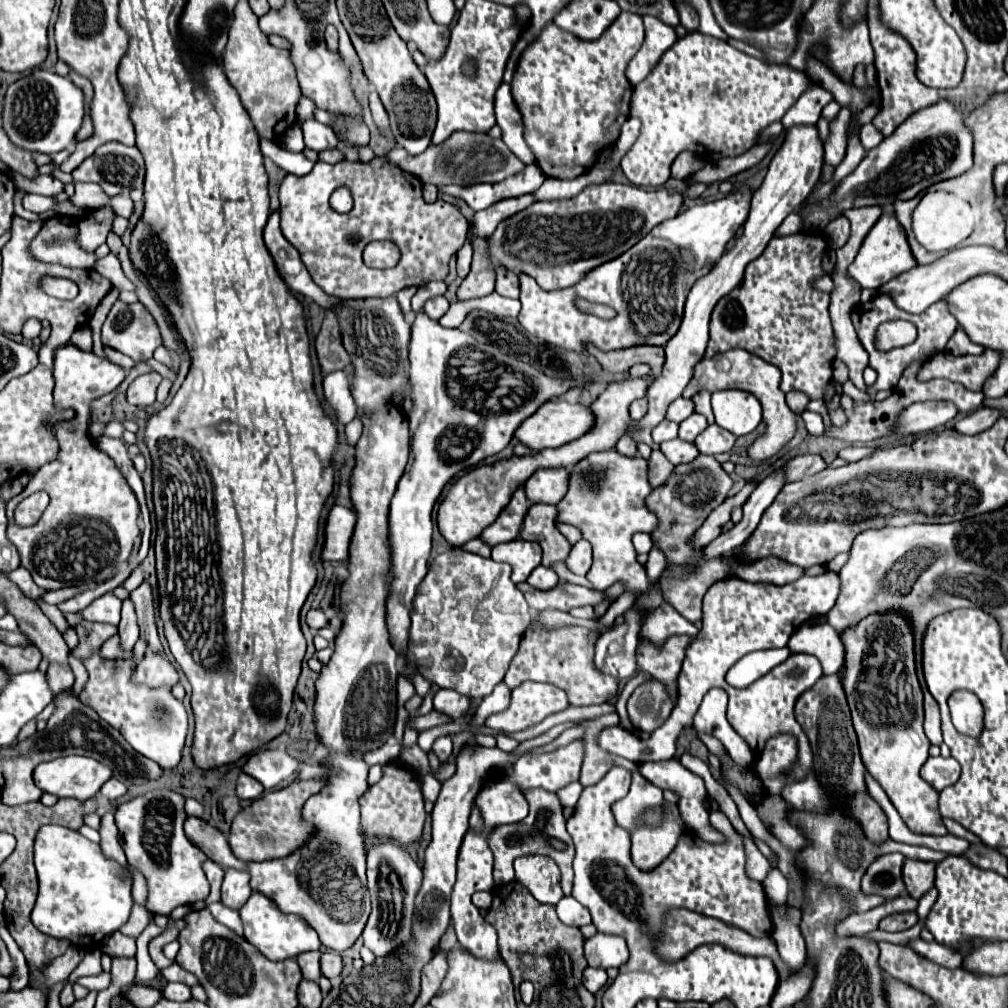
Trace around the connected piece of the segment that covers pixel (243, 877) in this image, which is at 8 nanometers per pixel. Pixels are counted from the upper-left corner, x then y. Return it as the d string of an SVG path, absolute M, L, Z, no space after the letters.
M227 870L223 888L221 888L221 904L225 904L231 910L239 910L251 896L249 886L249 874L239 870Z

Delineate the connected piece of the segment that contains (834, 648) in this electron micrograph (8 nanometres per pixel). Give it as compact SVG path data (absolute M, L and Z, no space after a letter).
M829 624L801 626L787 642L791 652L805 652L819 658L823 674L835 674L843 664L843 644L839 634Z

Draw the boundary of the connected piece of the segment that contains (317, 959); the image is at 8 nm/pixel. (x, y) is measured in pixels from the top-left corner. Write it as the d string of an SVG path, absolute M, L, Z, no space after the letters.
M321 950L317 952L305 952L305 954L301 954L301 956L297 956L297 962L299 962L299 966L301 966L301 972L303 972L303 976L307 978L307 980L313 980L313 982L317 982L319 978L321 978Z

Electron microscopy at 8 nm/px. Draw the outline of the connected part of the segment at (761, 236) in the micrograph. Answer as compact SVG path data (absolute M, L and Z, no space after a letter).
M817 126L789 128L783 146L777 150L777 154L773 156L773 160L769 164L769 170L767 170L767 176L765 176L761 188L753 194L751 212L745 222L743 236L729 242L729 250L725 250L725 256L721 256L721 260L713 266L713 272L709 272L709 276L703 276L701 280L697 280L697 284L693 286L693 290L687 296L681 328L665 346L667 360L665 360L663 372L653 382L653 386L649 386L649 392L647 392L649 412L645 414L645 418L635 422L635 426L633 426L635 442L645 442L652 450L659 449L659 444L655 444L651 438L651 430L661 420L665 420L665 412L667 412L669 404L673 400L677 400L683 394L685 386L691 382L693 370L699 364L699 360L703 358L705 348L707 348L709 318L711 318L715 304L719 302L719 298L729 294L741 282L745 266L763 254L763 250L767 248L769 240L773 238L773 234L781 226L781 222L793 210L799 210L803 206L803 202L809 198L809 194L813 192L813 188L817 186L817 182L821 178L821 168L823 168L823 144L819 140Z

